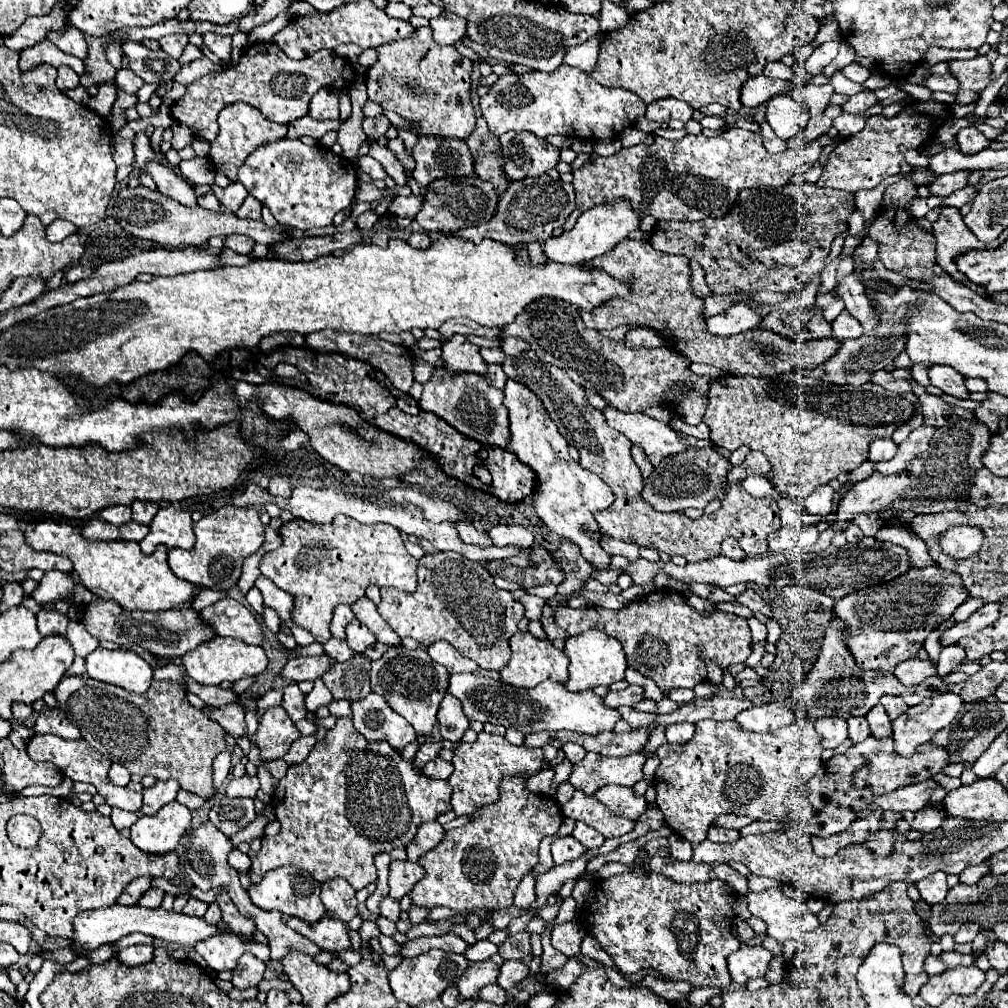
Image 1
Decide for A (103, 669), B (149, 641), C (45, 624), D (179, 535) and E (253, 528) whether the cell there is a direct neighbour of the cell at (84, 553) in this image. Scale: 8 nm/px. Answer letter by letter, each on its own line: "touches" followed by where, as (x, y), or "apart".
A: apart
B: touches (139, 610)
C: apart
D: touches (154, 549)
E: touches (179, 576)

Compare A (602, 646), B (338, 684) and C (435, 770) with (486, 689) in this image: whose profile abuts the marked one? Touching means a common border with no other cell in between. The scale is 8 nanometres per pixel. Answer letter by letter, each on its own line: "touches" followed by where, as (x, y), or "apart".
A: touches (576, 691)
B: apart
C: apart

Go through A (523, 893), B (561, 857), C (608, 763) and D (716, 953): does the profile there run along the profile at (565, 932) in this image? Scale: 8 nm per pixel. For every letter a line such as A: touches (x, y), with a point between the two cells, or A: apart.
A: apart
B: apart
C: apart
D: touches (582, 926)

